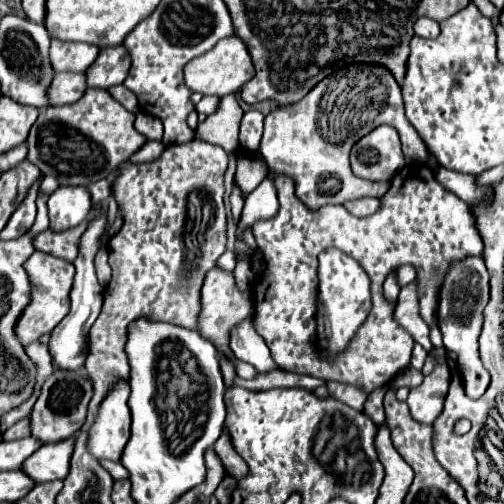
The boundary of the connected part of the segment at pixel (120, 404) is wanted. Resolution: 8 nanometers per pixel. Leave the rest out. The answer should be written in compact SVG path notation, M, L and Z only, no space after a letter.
M118 379L100 403L98 415L88 429L88 451L96 459L120 461L132 427L128 397L128 381Z

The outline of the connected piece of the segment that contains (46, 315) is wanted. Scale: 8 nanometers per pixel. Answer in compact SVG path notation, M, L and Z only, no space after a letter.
M34 251L32 257L24 263L24 271L28 273L28 277L32 281L32 301L26 305L24 313L16 321L16 337L20 339L20 343L26 349L32 341L38 341L38 337L42 333L50 333L66 317L66 313L70 309L74 265L64 259Z

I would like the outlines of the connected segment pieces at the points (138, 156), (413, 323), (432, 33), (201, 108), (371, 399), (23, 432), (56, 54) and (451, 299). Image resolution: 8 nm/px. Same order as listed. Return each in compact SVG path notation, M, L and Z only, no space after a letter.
M147 141L140 150L134 153L129 161L132 163L143 163L156 160L164 151L165 146L161 141Z
M410 283L400 289L396 307L394 307L396 323L406 329L427 351L432 349L429 338L430 328L419 315L419 301L416 295L416 283Z
M420 17L420 19L414 23L414 33L420 35L420 37L438 37L440 27L438 27L438 23L432 21L430 17Z
M202 97L202 101L196 105L196 111L204 115L212 115L216 113L218 105L220 105L220 97Z
M380 387L376 391L372 391L364 403L364 413L376 423L382 425L384 423L384 407L382 407L382 399L384 399L386 387Z
M24 419L24 421L16 423L16 425L12 425L12 427L4 433L4 439L6 439L6 441L24 439L26 435L30 435L30 421L28 421L28 419Z
M52 39L52 51L50 61L52 69L56 73L60 71L72 71L72 73L84 73L94 59L98 57L98 47L94 45L80 45L80 43L64 43Z
M466 257L464 261L456 263L440 291L440 303L438 303L438 327L442 331L443 346L458 355L458 371L462 379L466 381L464 389L470 399L478 399L490 383L490 375L484 369L480 357L478 357L478 337L482 329L482 313L488 305L490 287L488 287L488 271L482 261L482 257Z

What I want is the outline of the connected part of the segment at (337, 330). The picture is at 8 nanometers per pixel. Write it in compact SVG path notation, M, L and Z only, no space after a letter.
M326 249L318 255L320 291L318 291L318 345L326 355L336 355L346 349L358 327L370 313L370 281L362 267L338 249Z

